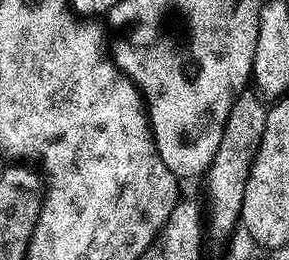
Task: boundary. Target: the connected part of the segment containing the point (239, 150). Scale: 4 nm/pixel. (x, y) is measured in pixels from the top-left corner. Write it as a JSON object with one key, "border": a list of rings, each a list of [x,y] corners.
{"border":[[[244,92],[237,96],[233,108],[229,112],[229,120],[225,120],[225,132],[221,132],[221,144],[217,144],[217,156],[209,164],[205,181],[207,181],[207,212],[205,208],[205,222],[215,234],[227,238],[234,226],[240,225],[241,200],[245,200],[245,184],[249,184],[249,172],[253,168],[253,160],[257,156],[257,148],[261,148],[261,136],[265,136],[265,120],[268,107],[264,99],[254,92]]]}

